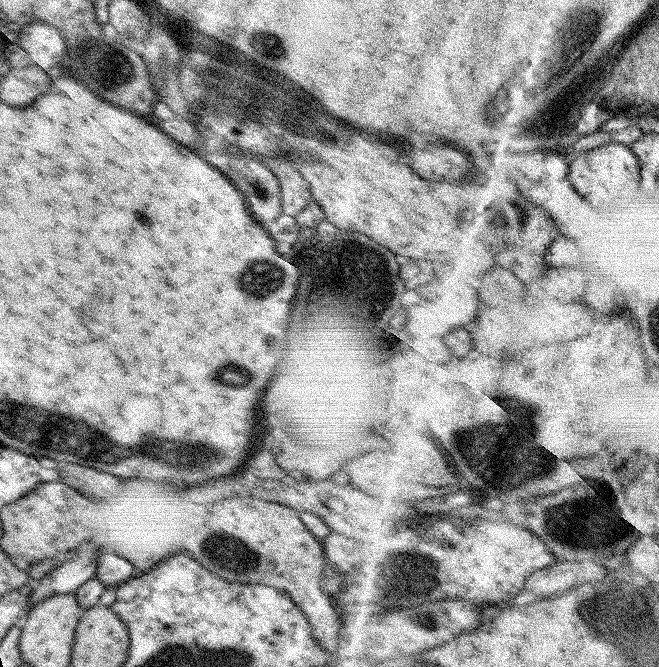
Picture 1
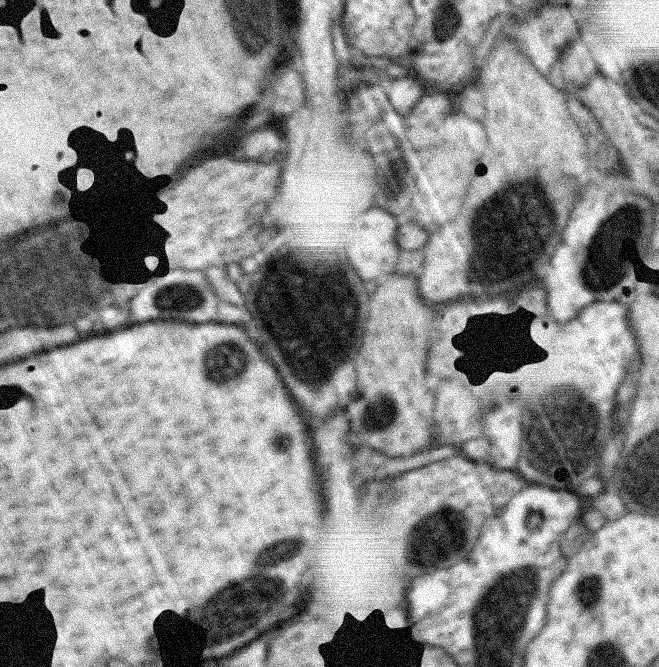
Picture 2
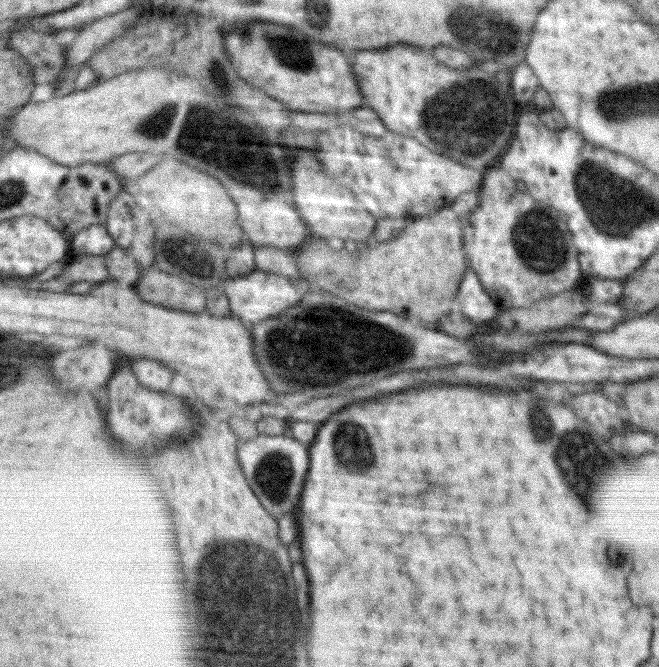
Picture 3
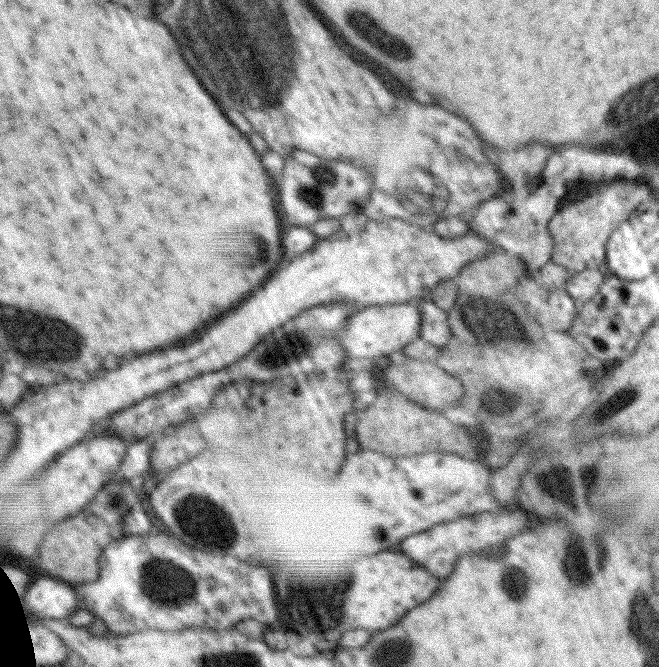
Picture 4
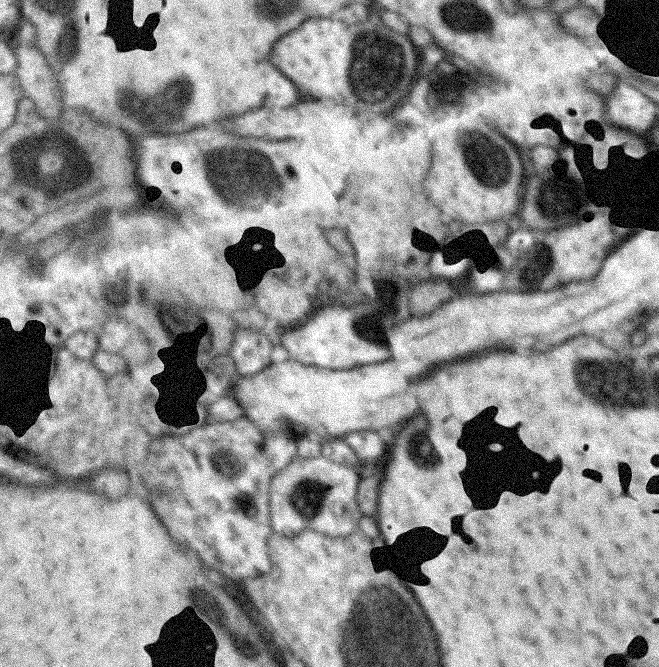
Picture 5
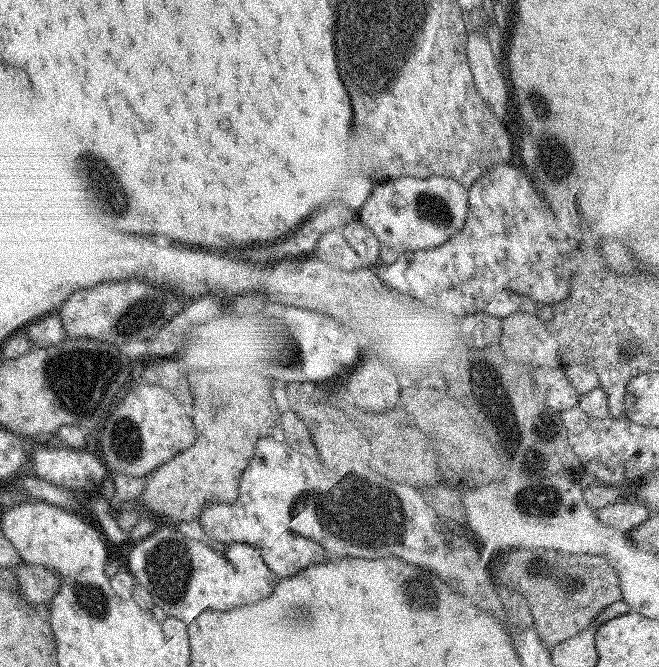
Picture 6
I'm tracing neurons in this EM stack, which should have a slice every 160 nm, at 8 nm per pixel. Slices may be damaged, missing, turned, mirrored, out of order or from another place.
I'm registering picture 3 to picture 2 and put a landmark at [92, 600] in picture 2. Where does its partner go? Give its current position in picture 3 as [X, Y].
[567, 599]

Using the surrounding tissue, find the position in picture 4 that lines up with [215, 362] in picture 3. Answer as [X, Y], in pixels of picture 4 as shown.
[413, 250]

